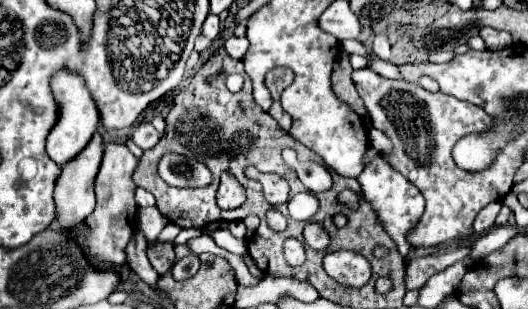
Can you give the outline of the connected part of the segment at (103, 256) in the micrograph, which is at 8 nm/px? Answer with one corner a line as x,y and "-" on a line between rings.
111,142
105,146
103,160
95,178
95,194
97,194
97,208
95,212
85,220
87,226
87,248
91,256
97,256
99,260
111,262
115,266
121,266
125,262
125,246
135,232
135,212
137,204
133,200
135,184
131,180
131,174
137,166
137,158
129,152
125,144

